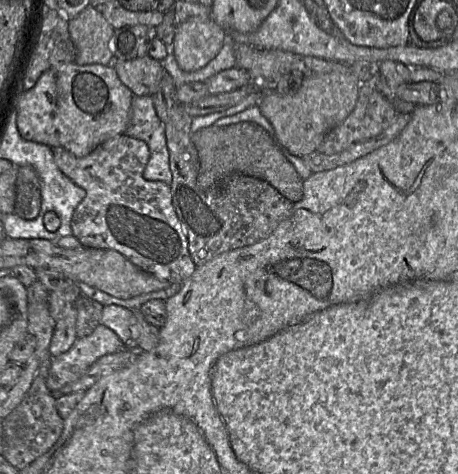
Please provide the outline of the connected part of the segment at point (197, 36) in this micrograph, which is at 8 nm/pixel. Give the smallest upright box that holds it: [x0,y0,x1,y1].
[170,18,227,72]

